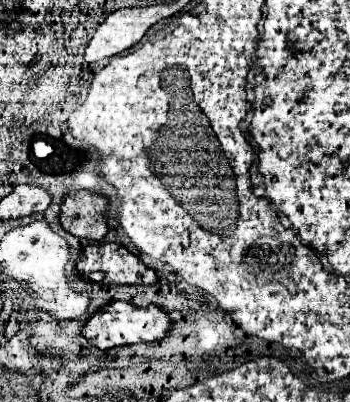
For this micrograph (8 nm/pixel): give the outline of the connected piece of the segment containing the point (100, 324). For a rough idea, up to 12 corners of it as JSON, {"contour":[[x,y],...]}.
{"contour":[[111,302],[85,324],[101,348],[161,340],[169,312]]}

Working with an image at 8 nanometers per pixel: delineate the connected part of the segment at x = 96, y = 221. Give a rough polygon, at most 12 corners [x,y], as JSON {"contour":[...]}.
{"contour":[[67,194],[61,226],[77,238],[107,234],[109,198]]}

